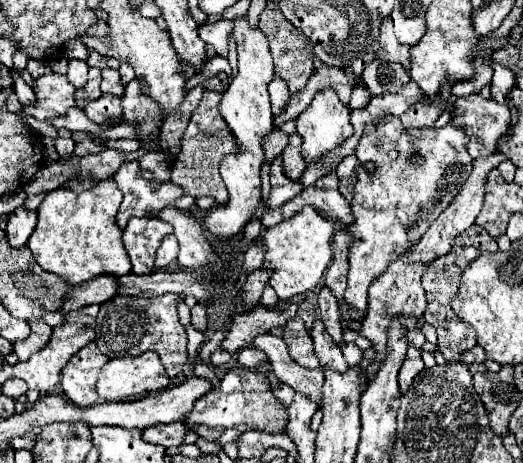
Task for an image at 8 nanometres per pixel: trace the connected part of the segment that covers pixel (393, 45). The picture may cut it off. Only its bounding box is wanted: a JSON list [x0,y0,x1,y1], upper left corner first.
[378,18,410,70]

